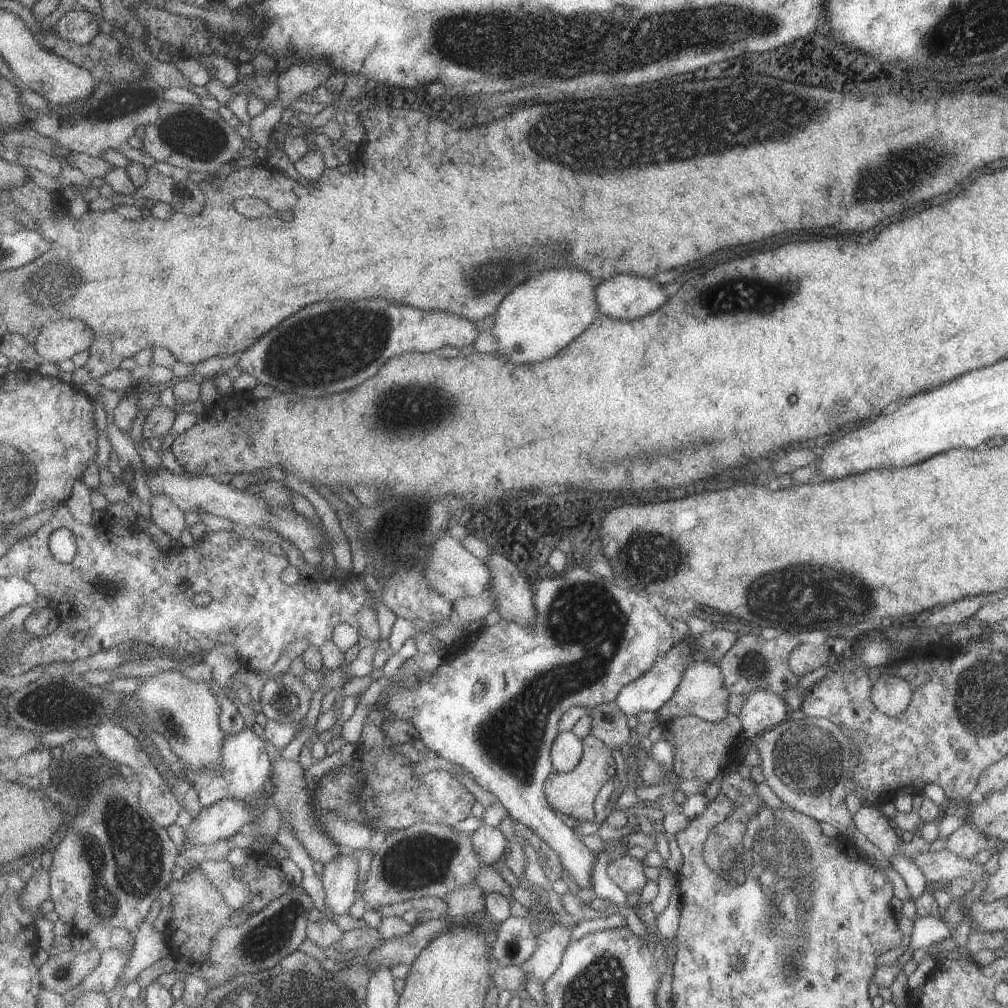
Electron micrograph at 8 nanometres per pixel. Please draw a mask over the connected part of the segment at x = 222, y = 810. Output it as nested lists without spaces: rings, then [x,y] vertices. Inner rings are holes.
[[[222,799],[217,803],[204,807],[197,818],[192,819],[189,828],[185,830],[184,843],[189,845],[211,845],[222,839],[232,839],[235,834],[244,832],[247,822],[253,820],[253,808],[243,800]]]

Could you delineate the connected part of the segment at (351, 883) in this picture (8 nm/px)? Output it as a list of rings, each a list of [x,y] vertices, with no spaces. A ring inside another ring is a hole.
[[[346,851],[324,866],[321,878],[327,896],[327,906],[335,915],[349,914],[349,908],[355,902],[359,886],[359,860],[357,853]]]

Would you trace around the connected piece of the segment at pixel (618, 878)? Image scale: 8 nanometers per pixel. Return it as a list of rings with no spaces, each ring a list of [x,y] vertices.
[[[623,854],[608,864],[606,872],[609,880],[625,895],[634,895],[643,890],[648,879],[643,867],[641,861]]]

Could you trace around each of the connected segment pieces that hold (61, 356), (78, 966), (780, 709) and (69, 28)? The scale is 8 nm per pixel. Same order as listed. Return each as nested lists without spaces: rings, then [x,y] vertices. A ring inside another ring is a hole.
[[[63,319],[43,328],[35,348],[47,363],[59,364],[72,359],[75,354],[91,349],[95,332],[80,319]]]
[[[94,947],[88,952],[69,950],[49,956],[39,969],[42,987],[58,994],[72,993],[77,984],[102,964],[102,953]]]
[[[755,690],[747,694],[737,716],[744,737],[752,740],[764,731],[786,721],[789,712],[790,709],[782,697],[767,690]]]
[[[76,6],[61,16],[54,29],[64,40],[87,45],[102,33],[102,28],[96,19],[91,12]]]

